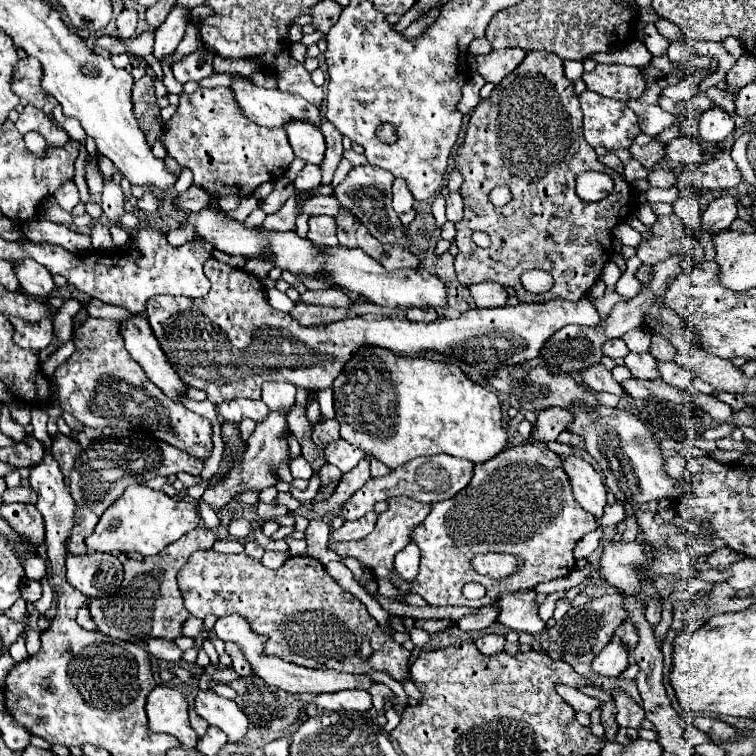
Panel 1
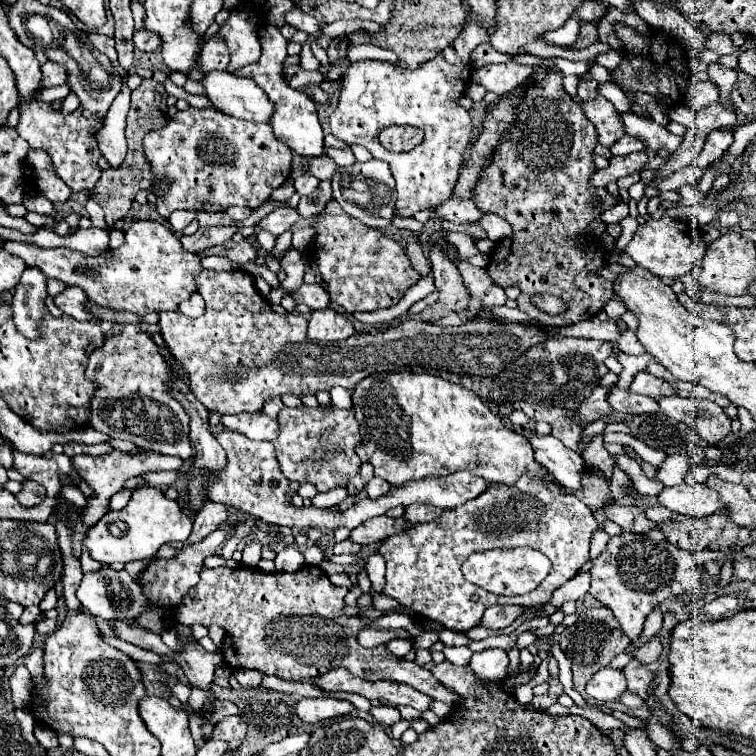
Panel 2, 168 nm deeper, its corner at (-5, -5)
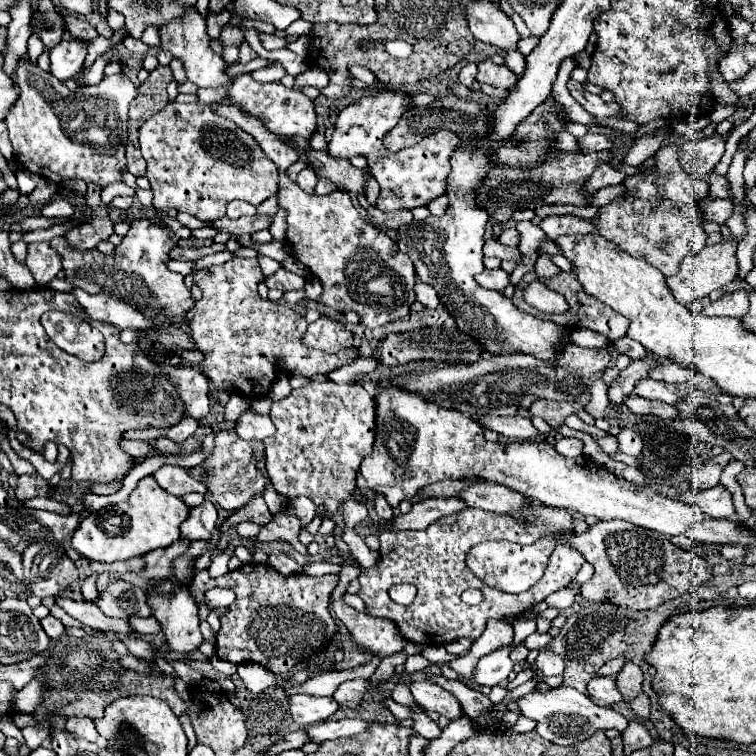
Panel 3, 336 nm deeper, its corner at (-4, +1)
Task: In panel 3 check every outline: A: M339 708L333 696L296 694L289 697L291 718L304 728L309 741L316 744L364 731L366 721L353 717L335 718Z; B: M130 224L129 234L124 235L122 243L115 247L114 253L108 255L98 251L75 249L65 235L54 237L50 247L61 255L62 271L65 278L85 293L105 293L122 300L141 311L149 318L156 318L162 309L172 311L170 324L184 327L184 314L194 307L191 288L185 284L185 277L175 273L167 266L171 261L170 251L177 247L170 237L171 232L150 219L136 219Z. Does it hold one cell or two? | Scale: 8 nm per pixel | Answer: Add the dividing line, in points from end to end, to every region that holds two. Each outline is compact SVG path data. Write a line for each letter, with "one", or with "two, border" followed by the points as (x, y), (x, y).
A: two, border (333, 717), (331, 716), (303, 727)
B: one

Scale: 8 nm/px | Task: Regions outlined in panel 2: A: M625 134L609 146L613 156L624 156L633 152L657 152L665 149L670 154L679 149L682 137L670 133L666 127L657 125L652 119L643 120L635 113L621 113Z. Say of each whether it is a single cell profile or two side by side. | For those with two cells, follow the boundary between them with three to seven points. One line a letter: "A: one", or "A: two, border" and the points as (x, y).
A: two, border (626, 135), (634, 136), (647, 150)

